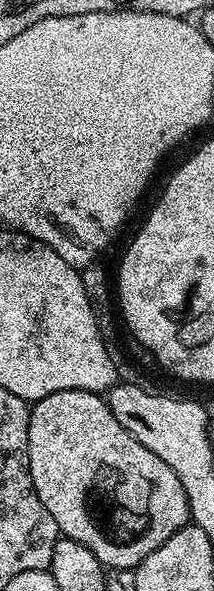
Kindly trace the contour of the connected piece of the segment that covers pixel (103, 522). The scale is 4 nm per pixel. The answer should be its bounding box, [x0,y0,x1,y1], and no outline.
[28,392,189,570]

